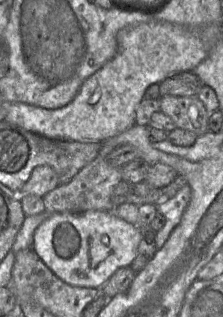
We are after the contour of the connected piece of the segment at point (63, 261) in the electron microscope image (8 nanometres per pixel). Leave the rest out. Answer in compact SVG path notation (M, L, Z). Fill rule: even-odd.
M111 211L54 213L35 231L32 249L62 281L82 288L102 287L120 268L130 267L141 240L139 227Z

